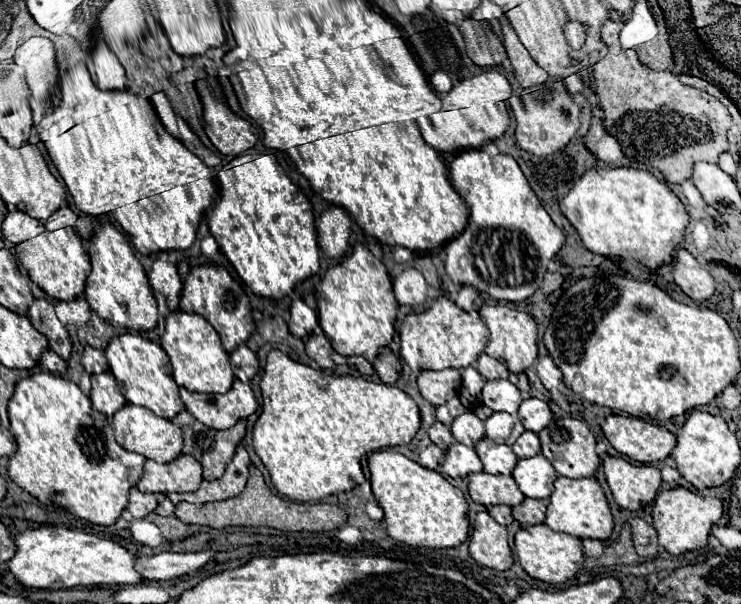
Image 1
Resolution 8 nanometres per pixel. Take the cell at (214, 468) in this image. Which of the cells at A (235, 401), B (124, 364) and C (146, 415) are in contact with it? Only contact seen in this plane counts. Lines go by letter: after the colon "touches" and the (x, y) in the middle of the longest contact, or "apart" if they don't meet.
A: touches (208, 426)
B: touches (177, 413)
C: touches (181, 432)

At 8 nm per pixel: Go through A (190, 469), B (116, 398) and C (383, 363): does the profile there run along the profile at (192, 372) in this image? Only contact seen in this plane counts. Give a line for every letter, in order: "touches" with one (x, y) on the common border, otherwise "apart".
A: apart
B: apart
C: apart

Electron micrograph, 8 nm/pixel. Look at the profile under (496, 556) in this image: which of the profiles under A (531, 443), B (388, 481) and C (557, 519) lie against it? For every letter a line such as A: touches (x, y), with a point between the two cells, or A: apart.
A: apart
B: touches (469, 533)
C: apart

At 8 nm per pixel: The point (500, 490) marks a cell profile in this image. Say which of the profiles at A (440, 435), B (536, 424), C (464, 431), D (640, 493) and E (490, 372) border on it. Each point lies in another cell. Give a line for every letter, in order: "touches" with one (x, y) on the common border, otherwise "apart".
A: apart
B: apart
C: apart
D: apart
E: apart

